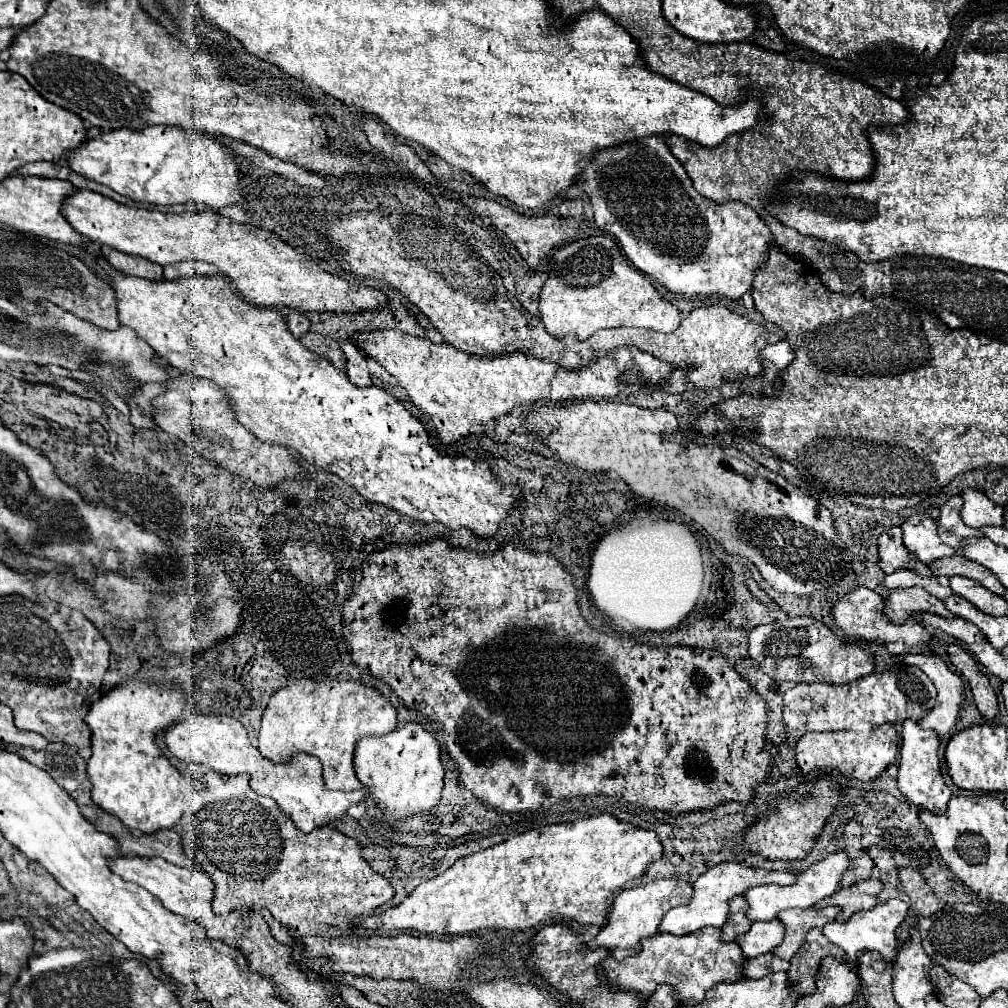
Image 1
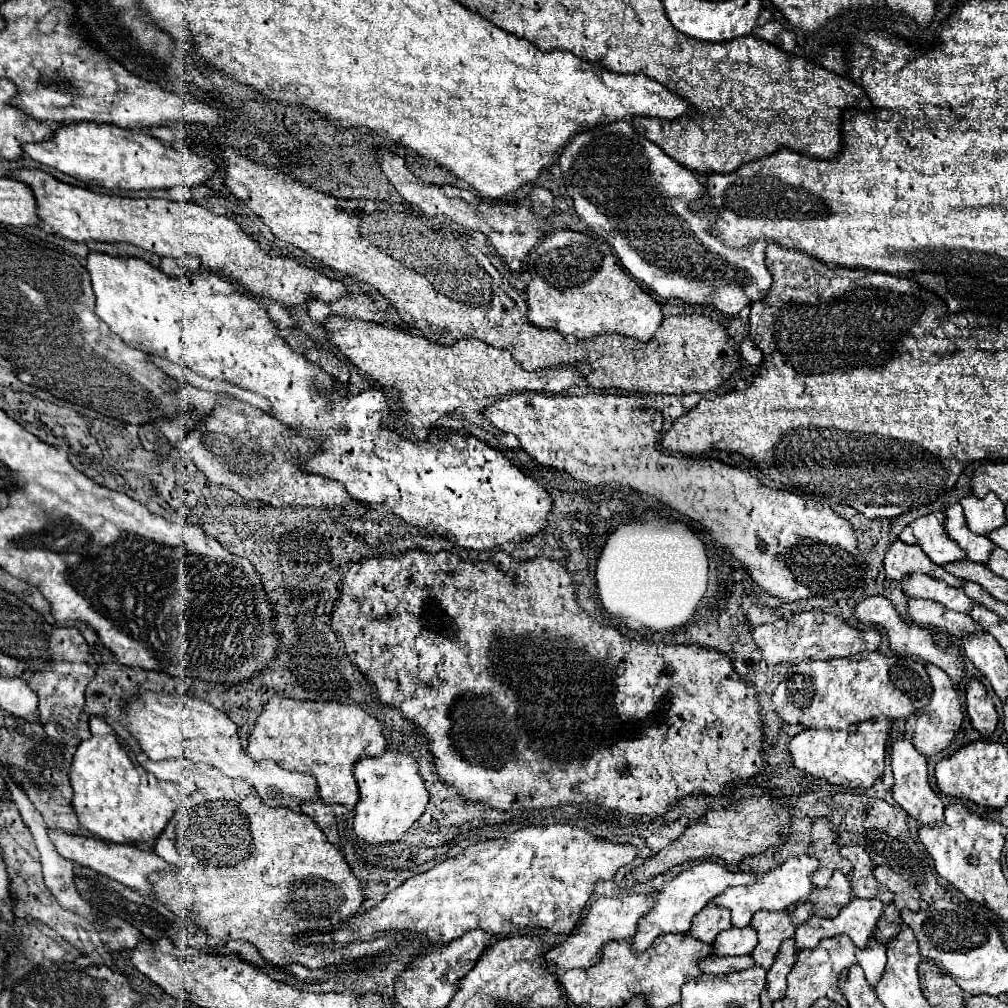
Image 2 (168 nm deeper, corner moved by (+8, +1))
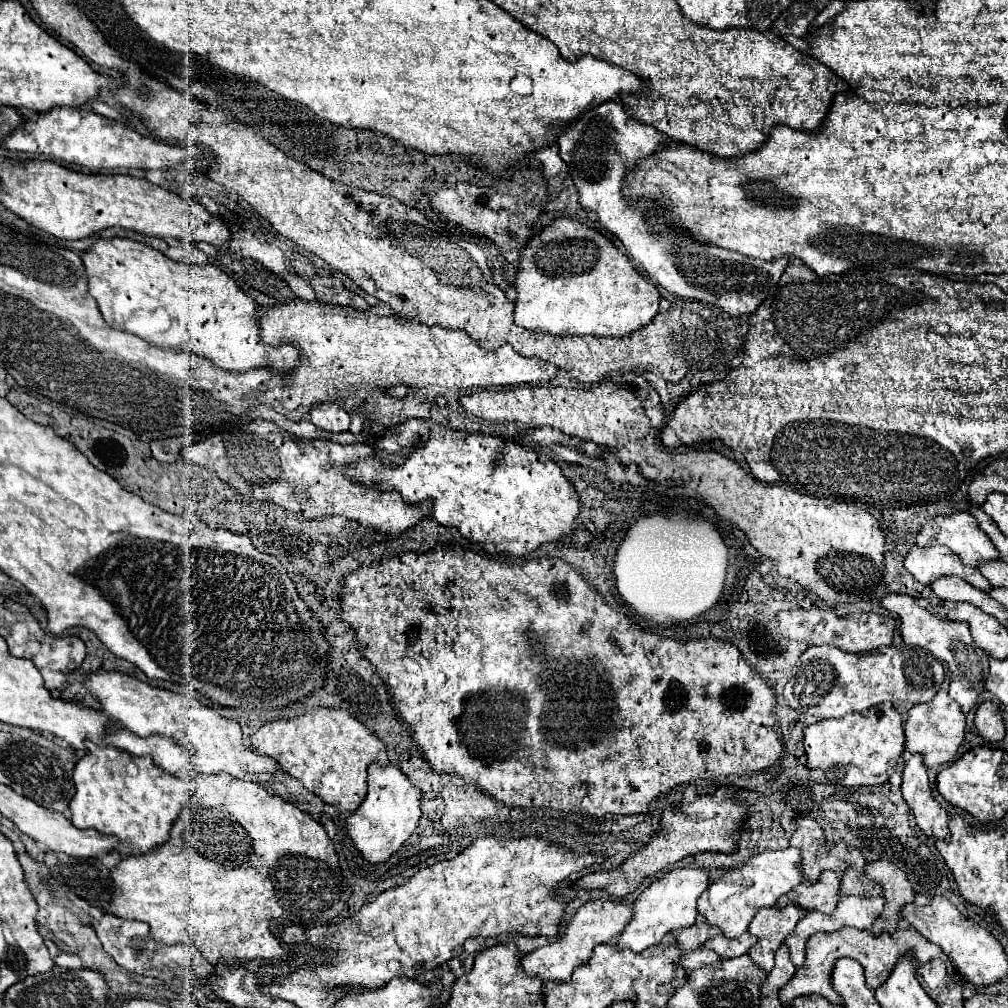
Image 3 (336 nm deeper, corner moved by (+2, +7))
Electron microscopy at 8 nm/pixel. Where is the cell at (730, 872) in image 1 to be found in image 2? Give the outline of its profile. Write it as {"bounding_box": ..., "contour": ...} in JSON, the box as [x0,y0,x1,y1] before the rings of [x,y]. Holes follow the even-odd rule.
{"bounding_box":[632,862,758,950],"contour":[[[698,862],[686,870],[682,870],[672,882],[668,882],[660,892],[658,892],[658,902],[656,906],[640,920],[640,928],[636,936],[632,938],[632,946],[636,950],[646,950],[654,938],[668,934],[668,932],[688,932],[692,926],[692,918],[708,904],[712,902],[718,894],[722,894],[728,886],[740,886],[740,884],[752,884],[756,882],[758,876],[752,872],[732,872],[718,862]]]}

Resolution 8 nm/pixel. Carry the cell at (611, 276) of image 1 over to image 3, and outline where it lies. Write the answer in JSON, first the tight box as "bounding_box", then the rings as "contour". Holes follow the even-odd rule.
{"bounding_box":[514,218,660,336],"contour":[[[556,218],[526,244],[514,288],[518,296],[514,300],[514,322],[554,336],[566,336],[568,332],[594,336],[630,334],[658,314],[660,300],[656,286],[634,272],[626,254],[598,230],[570,218]]]}

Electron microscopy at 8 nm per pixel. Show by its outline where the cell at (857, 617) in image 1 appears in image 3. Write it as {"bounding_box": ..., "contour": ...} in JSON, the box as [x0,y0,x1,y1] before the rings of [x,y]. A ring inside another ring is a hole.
{"bounding_box":[882,594,988,714],"contour":[[[888,594],[882,600],[882,606],[894,614],[900,616],[900,634],[904,638],[904,644],[920,646],[924,650],[930,650],[940,662],[950,668],[950,698],[954,698],[962,712],[968,714],[972,706],[978,702],[980,692],[984,690],[986,680],[986,668],[988,668],[988,654],[972,640],[970,628],[966,622],[954,622],[948,618],[938,618],[926,608],[918,606],[918,600],[906,594]]]}

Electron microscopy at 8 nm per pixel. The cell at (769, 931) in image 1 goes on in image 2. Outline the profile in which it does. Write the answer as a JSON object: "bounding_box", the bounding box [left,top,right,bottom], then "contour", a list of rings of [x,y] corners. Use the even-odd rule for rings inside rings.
{"bounding_box":[716,926,756,956],"contour":[[[744,926],[744,928],[730,928],[724,930],[716,942],[716,954],[720,956],[742,956],[742,954],[752,954],[752,950],[756,948],[756,930],[752,930],[752,926]]]}

